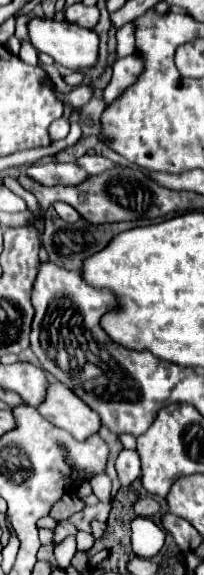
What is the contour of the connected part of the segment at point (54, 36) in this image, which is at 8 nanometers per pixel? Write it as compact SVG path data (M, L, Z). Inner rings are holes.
M30 17L28 21L28 35L36 51L50 55L56 63L68 67L68 69L86 69L96 63L98 55L98 35L90 29L72 25L68 21L60 19L46 19L46 17Z

